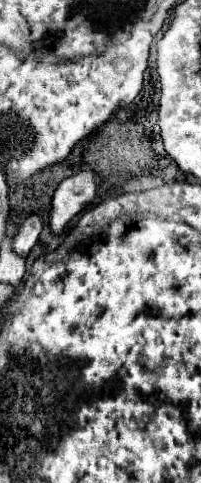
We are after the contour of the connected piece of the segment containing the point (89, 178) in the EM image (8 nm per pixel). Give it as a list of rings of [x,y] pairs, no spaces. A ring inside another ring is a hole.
[[[82,170],[60,182],[50,210],[50,228],[54,234],[62,234],[66,224],[92,204],[96,198],[96,178],[94,170]]]

